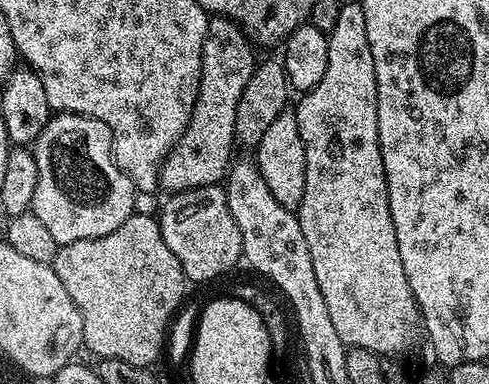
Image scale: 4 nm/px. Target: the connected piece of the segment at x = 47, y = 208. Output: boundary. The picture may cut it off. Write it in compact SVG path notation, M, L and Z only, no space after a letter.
M59 113L52 116L34 141L33 152L37 163L37 187L33 191L30 212L45 223L56 246L109 235L109 231L117 231L117 227L136 212L137 190L115 165L115 158L111 155L111 132L105 123L92 117L82 117L79 113Z

